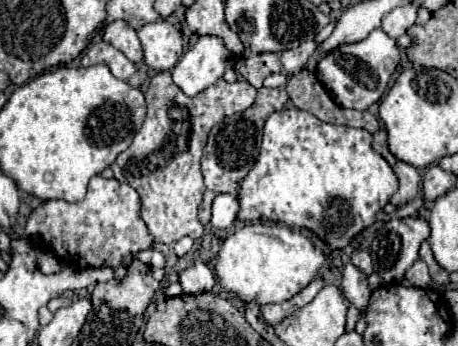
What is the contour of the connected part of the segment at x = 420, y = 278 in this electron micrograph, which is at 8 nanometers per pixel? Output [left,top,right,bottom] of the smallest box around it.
[406,259,434,287]

